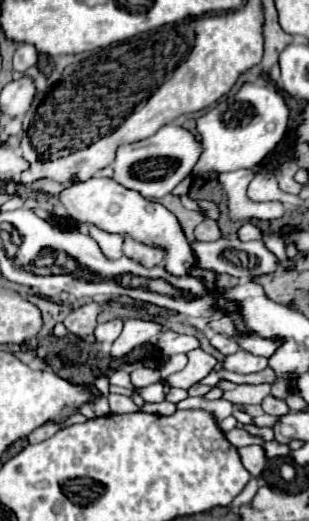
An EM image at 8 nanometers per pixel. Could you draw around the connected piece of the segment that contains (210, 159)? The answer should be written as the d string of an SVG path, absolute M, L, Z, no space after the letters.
M245 82L235 94L221 98L209 112L197 118L201 134L201 158L193 168L195 174L229 172L239 168L255 168L283 138L287 130L289 110L283 96L271 86Z

